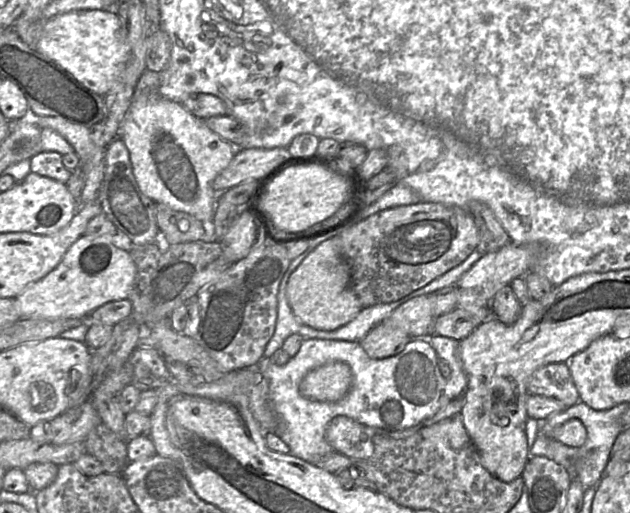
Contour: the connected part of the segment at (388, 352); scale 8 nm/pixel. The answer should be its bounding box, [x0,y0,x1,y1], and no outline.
[359,319,412,359]

